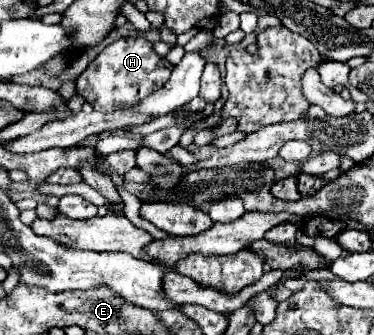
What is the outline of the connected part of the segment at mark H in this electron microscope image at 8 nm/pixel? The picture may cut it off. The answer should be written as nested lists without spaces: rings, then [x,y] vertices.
[[[143,36],[121,38],[109,44],[77,78],[77,92],[83,96],[97,112],[115,112],[135,106],[145,96],[163,88],[169,80],[173,64],[167,58],[161,58],[149,40]]]

